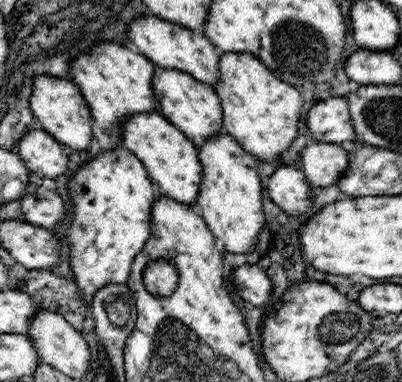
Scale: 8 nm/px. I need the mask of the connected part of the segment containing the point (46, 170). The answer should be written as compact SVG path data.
M31 129L20 140L17 153L30 171L35 172L46 182L53 183L55 178L63 175L67 170L69 156L66 149L57 139L42 129Z

